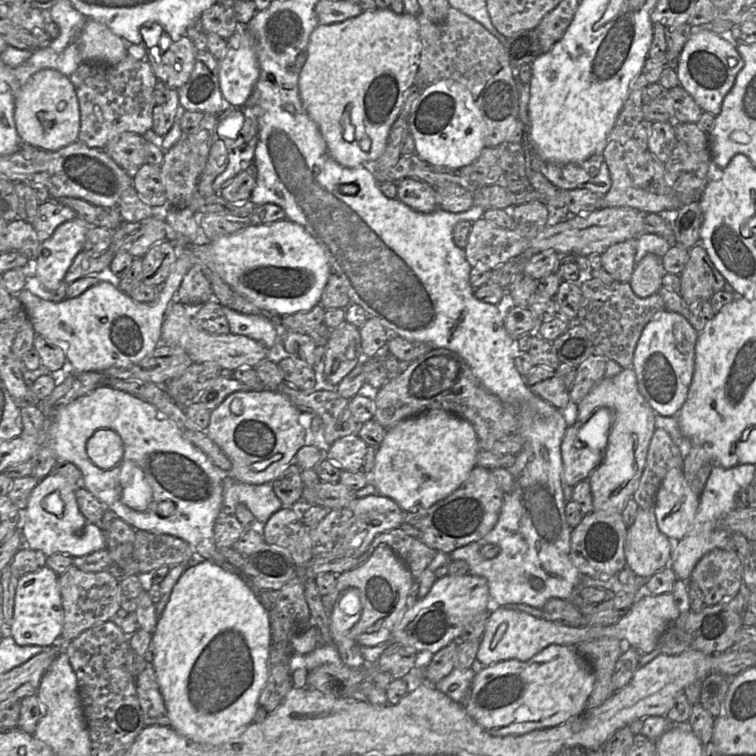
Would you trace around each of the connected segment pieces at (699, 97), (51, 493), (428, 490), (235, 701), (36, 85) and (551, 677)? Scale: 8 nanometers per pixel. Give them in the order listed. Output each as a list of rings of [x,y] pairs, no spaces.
[[[701,28],[690,34],[679,54],[675,70],[679,85],[692,96],[703,111],[716,116],[743,65],[735,43],[709,29]]]
[[[50,473],[39,480],[29,497],[26,520],[21,534],[24,545],[45,557],[56,553],[81,557],[107,548],[106,537],[99,524],[86,520],[81,513],[75,490],[79,484],[71,484],[64,476]]]
[[[429,409],[387,429],[374,468],[367,475],[377,494],[392,499],[405,512],[417,512],[460,488],[477,465],[479,451],[479,439],[467,420],[442,409]]]
[[[204,559],[197,565],[188,565],[173,587],[170,599],[158,619],[149,647],[149,662],[153,664],[155,669],[157,681],[171,721],[170,726],[182,736],[201,744],[220,745],[243,734],[253,723],[254,715],[259,707],[260,694],[269,677],[270,644],[271,624],[269,614],[238,574],[227,571],[208,559]]]
[[[54,69],[33,74],[15,96],[15,125],[21,142],[46,151],[56,151],[78,140],[80,110],[69,77]]]
[[[549,645],[530,660],[506,660],[482,669],[461,703],[468,715],[493,736],[524,735],[566,723],[586,711],[595,673],[571,645]]]

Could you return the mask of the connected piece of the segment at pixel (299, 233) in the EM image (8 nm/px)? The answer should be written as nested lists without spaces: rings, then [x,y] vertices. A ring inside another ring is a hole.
[[[167,206],[161,213],[176,233],[194,245],[210,245],[212,262],[221,278],[238,294],[264,313],[287,316],[309,311],[320,304],[330,274],[330,262],[319,243],[306,229],[288,219],[261,225],[248,224],[244,229],[210,240],[188,207]]]

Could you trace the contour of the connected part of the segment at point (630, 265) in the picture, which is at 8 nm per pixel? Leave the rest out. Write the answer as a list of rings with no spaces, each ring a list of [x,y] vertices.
[[[637,239],[611,245],[600,255],[602,268],[617,282],[629,282],[635,267]]]

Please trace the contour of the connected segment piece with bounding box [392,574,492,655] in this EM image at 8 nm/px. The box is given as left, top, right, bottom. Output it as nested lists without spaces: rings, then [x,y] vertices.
[[[472,574],[447,575],[437,579],[430,592],[406,608],[393,630],[392,639],[414,648],[418,653],[435,654],[453,641],[460,639],[466,625],[477,615],[491,608],[488,582]]]

